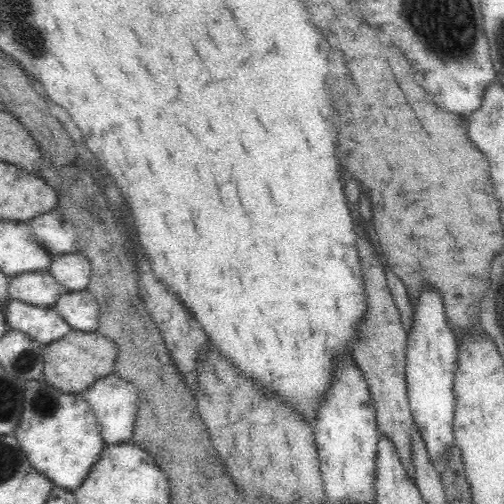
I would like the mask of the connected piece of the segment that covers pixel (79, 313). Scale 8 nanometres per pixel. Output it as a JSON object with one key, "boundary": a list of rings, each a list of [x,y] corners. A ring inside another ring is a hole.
{"boundary":[[[87,289],[80,292],[63,292],[52,307],[74,330],[94,332],[98,328],[100,309]]]}

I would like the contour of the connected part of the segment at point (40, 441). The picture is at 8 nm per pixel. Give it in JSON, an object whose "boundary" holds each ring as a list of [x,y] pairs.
{"boundary":[[[43,379],[27,380],[23,385],[25,390],[23,409],[14,430],[22,452],[26,453],[31,465],[46,475],[54,486],[74,492],[85,481],[105,446],[94,411],[81,393],[62,393]]]}

